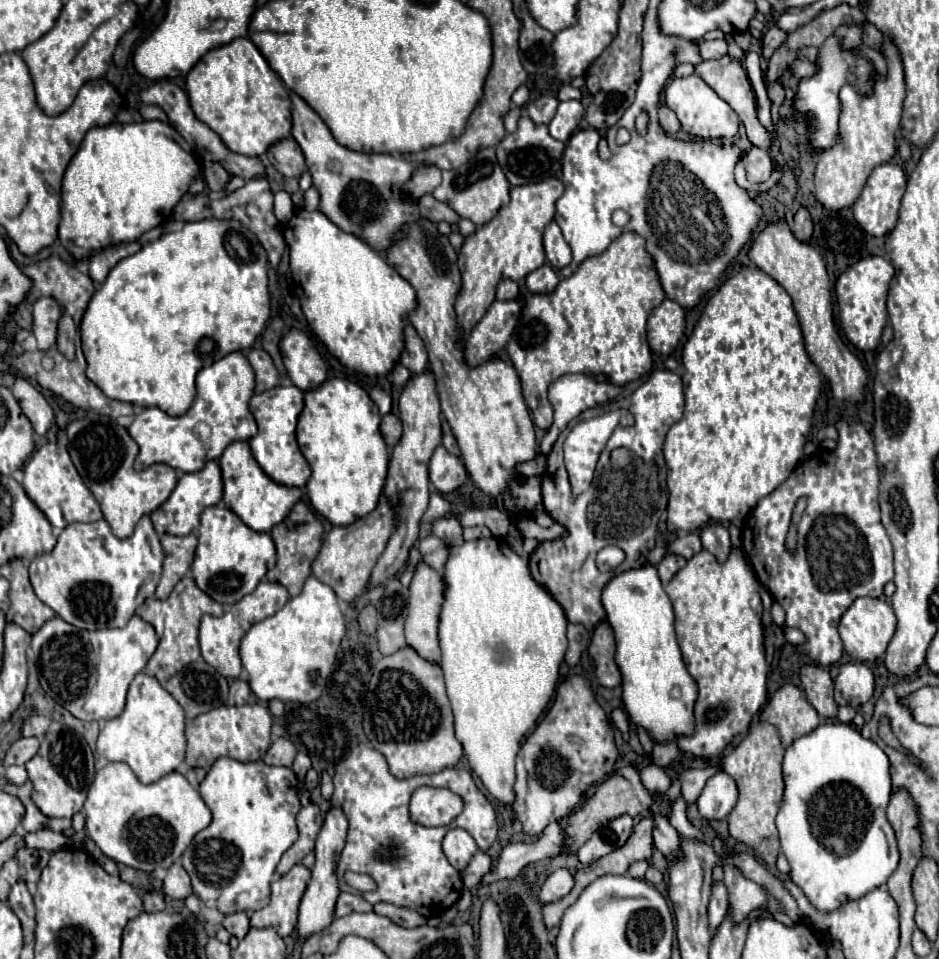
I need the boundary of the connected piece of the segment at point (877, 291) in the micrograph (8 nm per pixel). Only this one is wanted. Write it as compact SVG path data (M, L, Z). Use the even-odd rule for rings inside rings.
M865 257L857 261L853 267L849 267L835 283L841 327L847 339L861 351L877 349L877 345L881 343L881 335L887 325L885 301L887 301L887 291L893 275L895 275L895 269L891 261L883 257Z

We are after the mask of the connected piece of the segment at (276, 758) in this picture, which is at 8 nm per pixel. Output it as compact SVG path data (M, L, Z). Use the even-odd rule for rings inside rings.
M279 737L279 739L275 739L275 741L271 743L271 747L269 747L269 751L265 753L263 761L265 761L267 765L275 765L275 767L279 767L279 765L291 767L295 755L297 755L295 745L293 745L289 739Z

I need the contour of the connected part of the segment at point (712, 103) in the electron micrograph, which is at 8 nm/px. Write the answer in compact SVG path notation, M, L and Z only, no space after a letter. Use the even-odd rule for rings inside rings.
M689 75L689 77L673 77L665 85L665 105L675 111L681 129L693 137L699 139L727 139L737 133L739 127L739 117L737 113L699 77L699 75Z

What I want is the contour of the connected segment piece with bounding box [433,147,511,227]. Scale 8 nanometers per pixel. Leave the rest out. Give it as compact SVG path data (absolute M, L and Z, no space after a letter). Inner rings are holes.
M487 147L481 149L469 163L461 165L459 169L443 171L443 183L433 191L433 197L447 203L459 217L471 219L477 227L481 227L491 221L503 205L509 203L509 189L511 185L501 173L501 167L497 165L495 147Z

